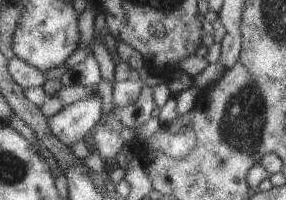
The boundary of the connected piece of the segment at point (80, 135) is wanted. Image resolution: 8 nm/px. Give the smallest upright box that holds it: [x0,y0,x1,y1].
[50,94,104,146]

